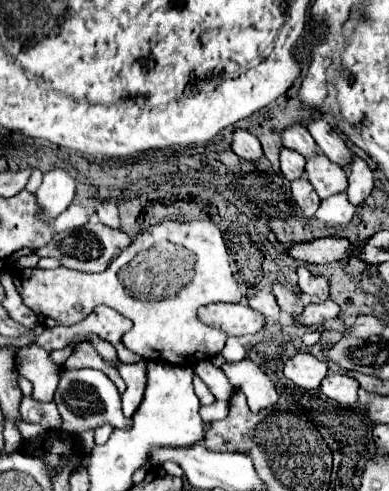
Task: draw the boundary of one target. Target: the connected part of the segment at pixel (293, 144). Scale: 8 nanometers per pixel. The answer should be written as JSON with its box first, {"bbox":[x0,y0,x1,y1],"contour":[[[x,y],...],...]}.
{"bbox":[281,124,319,156],"contour":[[[291,124],[281,132],[281,142],[283,146],[303,154],[303,156],[311,156],[317,154],[319,148],[315,144],[315,140],[311,140],[311,134],[307,132],[307,128],[303,124]]]}

